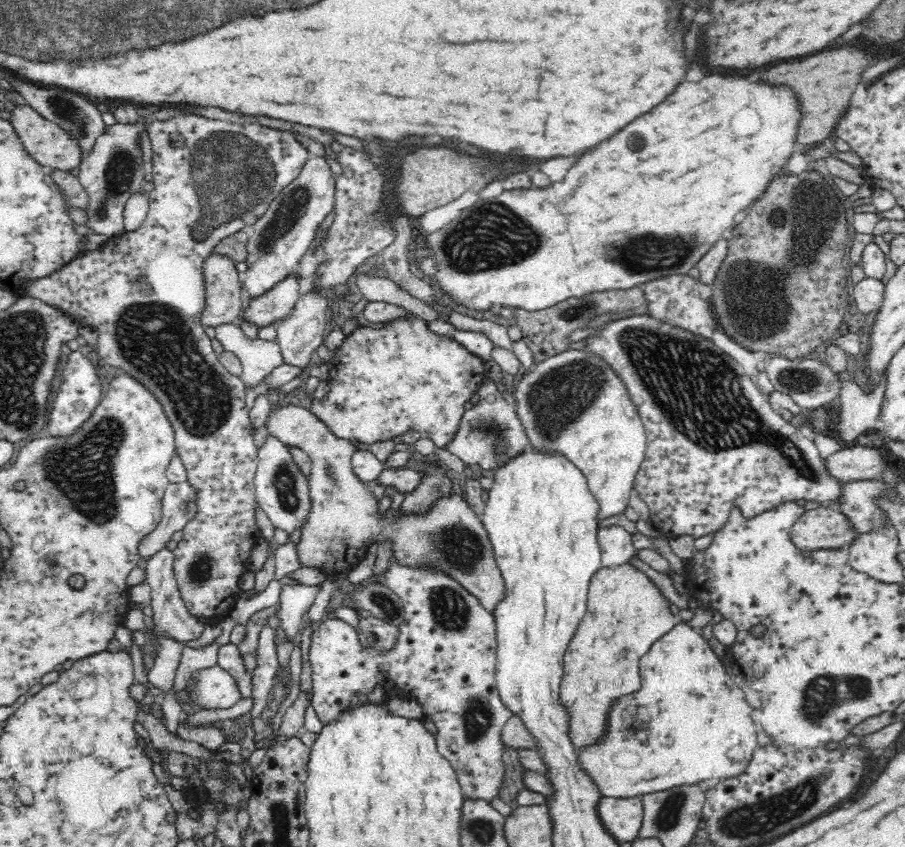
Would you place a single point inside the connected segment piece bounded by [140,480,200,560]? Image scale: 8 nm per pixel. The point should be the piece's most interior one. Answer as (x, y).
(179, 506)

